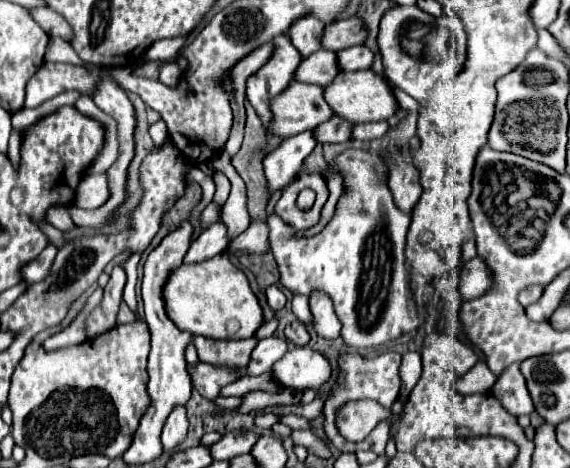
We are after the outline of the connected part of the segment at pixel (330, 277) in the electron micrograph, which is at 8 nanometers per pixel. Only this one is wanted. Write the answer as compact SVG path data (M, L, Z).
M346 150L332 162L328 168L322 170L324 176L330 172L342 172L344 174L344 188L348 188L346 194L340 196L336 204L336 214L328 222L328 226L314 238L294 238L296 230L288 224L284 224L276 214L268 218L270 228L270 246L278 262L280 270L280 282L294 294L302 294L310 298L312 292L324 292L332 304L334 310L342 322L340 336L344 338L344 344L350 348L374 348L386 342L392 342L400 338L402 334L416 330L422 320L414 320L412 316L412 304L408 298L408 270L404 266L404 246L406 246L406 232L410 226L408 214L400 214L396 210L396 204L392 202L392 194L388 186L380 186L374 166L380 158L376 154L370 154L366 150Z

